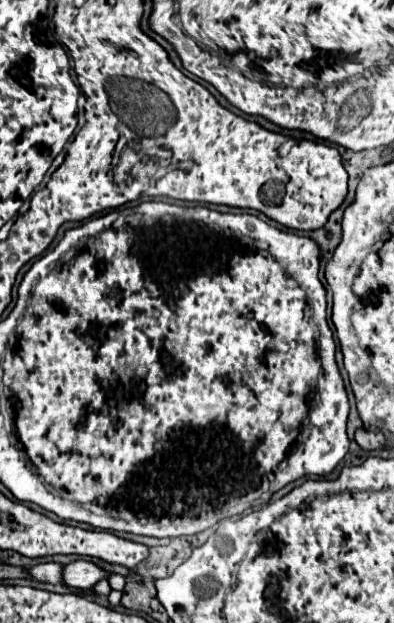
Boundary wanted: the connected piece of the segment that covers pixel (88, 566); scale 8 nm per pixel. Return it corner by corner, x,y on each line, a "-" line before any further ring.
72,561
62,569
62,583
74,589
90,589
102,577
106,579
108,573
90,561

